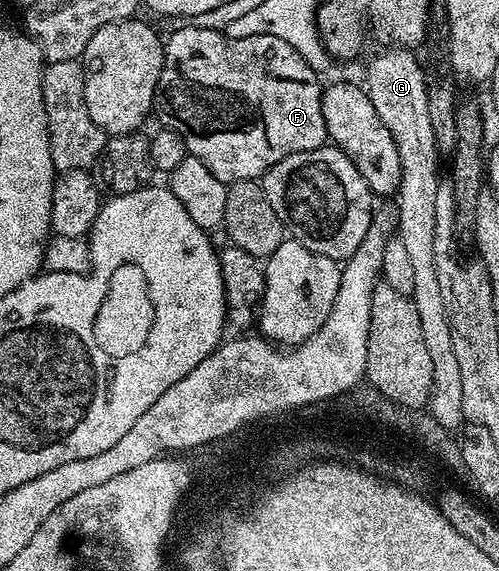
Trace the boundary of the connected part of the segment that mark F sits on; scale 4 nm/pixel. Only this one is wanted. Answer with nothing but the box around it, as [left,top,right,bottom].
[153,24,327,184]

